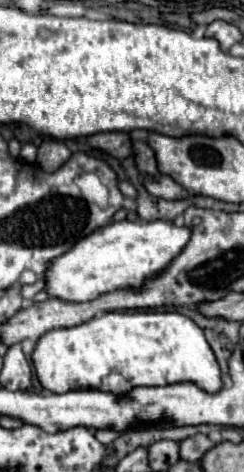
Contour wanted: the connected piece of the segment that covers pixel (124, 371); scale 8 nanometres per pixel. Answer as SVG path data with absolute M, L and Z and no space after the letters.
M106 312L72 328L50 330L36 342L32 362L40 384L56 394L78 388L124 394L134 386L166 386L176 382L194 382L206 392L222 388L220 368L204 332L180 312Z

